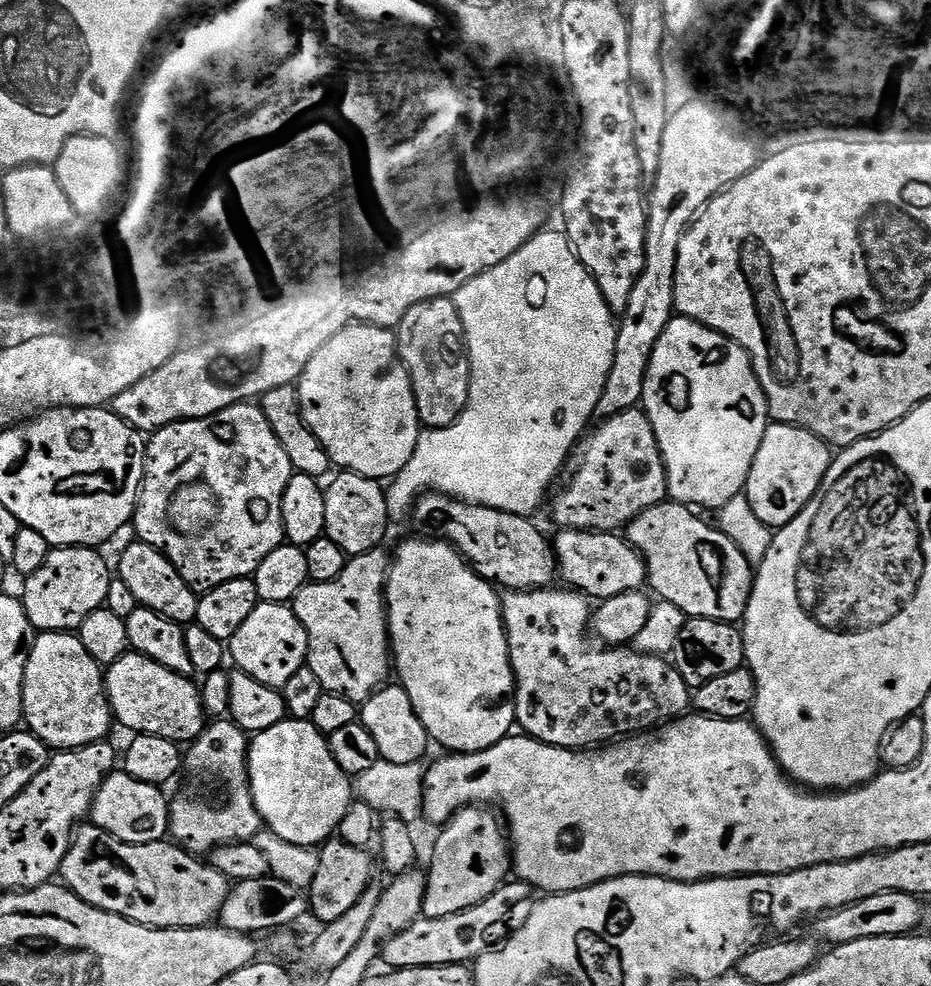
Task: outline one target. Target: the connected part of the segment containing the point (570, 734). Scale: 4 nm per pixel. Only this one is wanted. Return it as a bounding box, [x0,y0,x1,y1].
[502,587,690,750]

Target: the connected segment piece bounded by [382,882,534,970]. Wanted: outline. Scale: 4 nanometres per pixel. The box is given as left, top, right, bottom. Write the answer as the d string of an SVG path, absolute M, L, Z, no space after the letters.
M523 882L505 883L493 896L486 898L486 902L478 902L478 906L470 906L470 910L446 914L446 918L424 916L415 920L384 946L383 963L388 963L387 967L395 970L474 962L482 953L495 949L518 931L526 922L533 903L534 890L530 885Z

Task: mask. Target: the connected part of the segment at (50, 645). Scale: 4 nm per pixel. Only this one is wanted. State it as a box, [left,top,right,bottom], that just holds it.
[24,632,114,750]

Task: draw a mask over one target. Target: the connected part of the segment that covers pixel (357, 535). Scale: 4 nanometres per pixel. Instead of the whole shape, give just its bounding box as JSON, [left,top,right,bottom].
[324,470,390,558]

